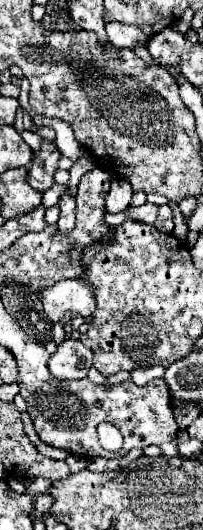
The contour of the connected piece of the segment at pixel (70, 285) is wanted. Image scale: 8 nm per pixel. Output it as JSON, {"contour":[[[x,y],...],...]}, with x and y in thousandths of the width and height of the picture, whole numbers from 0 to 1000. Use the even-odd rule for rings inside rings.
{"contour":[[[300,528],[271,540],[212,547],[202,570],[222,592],[261,611],[300,608],[320,589],[369,589],[409,600],[438,600],[468,585],[458,540],[409,528]]]}

